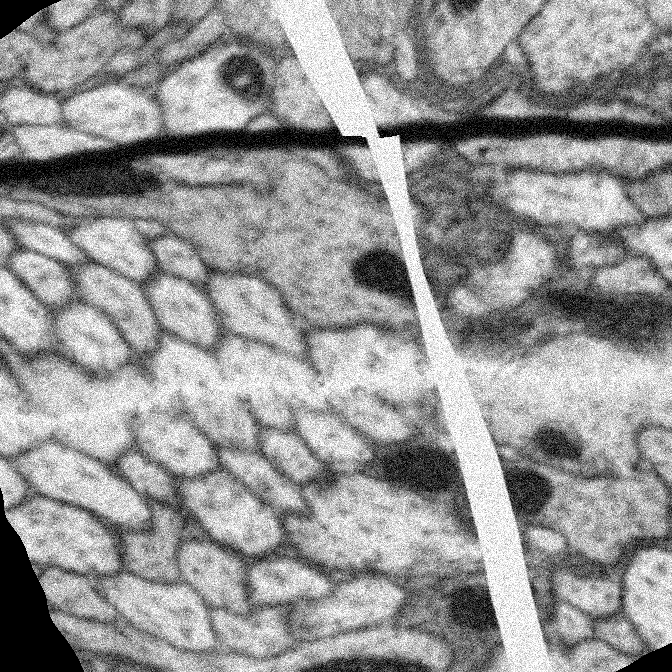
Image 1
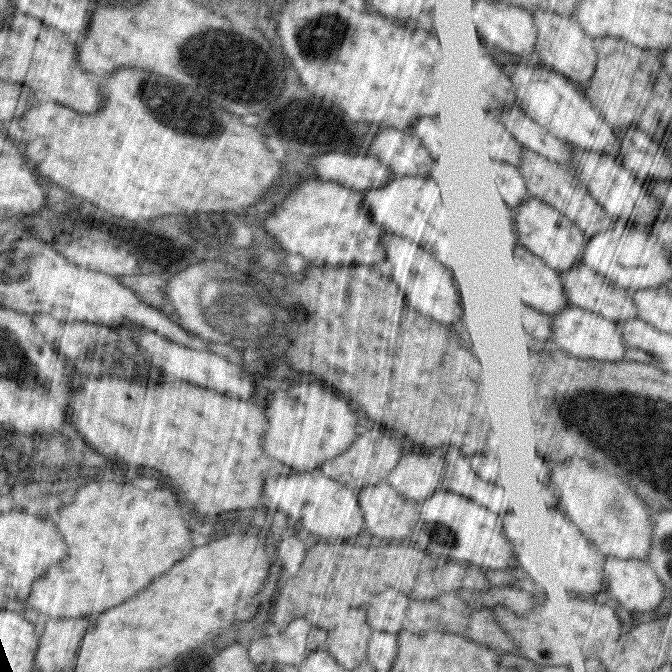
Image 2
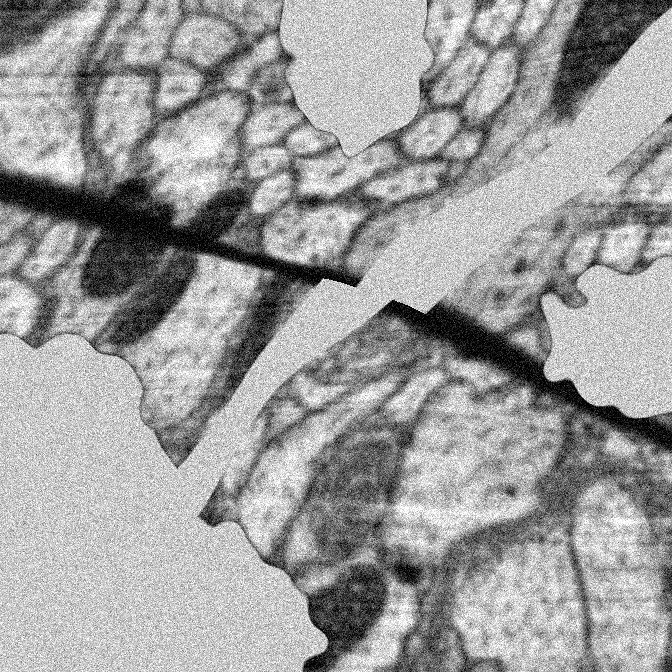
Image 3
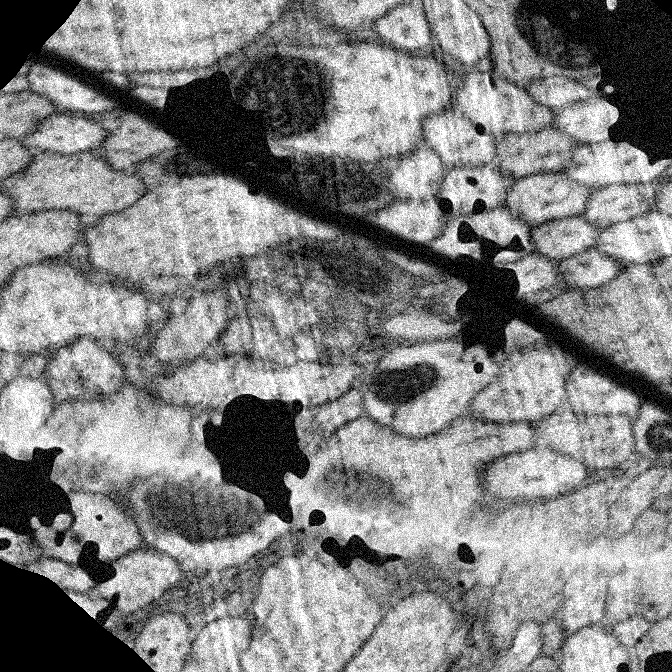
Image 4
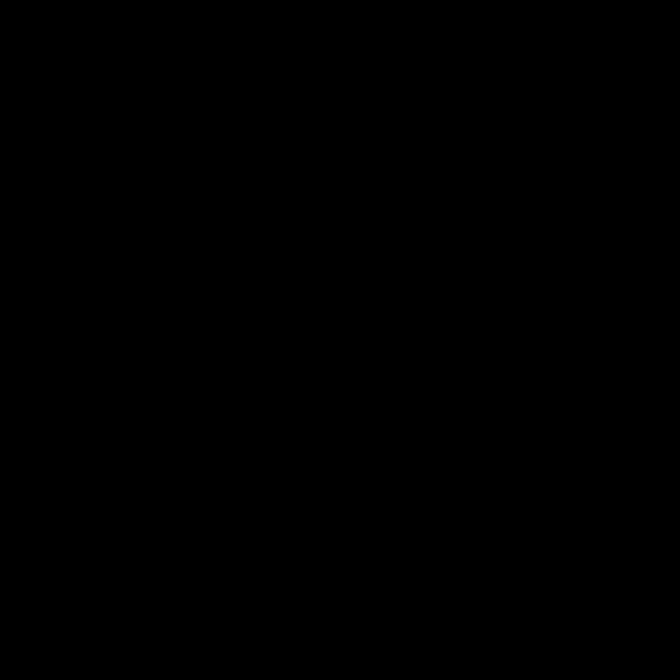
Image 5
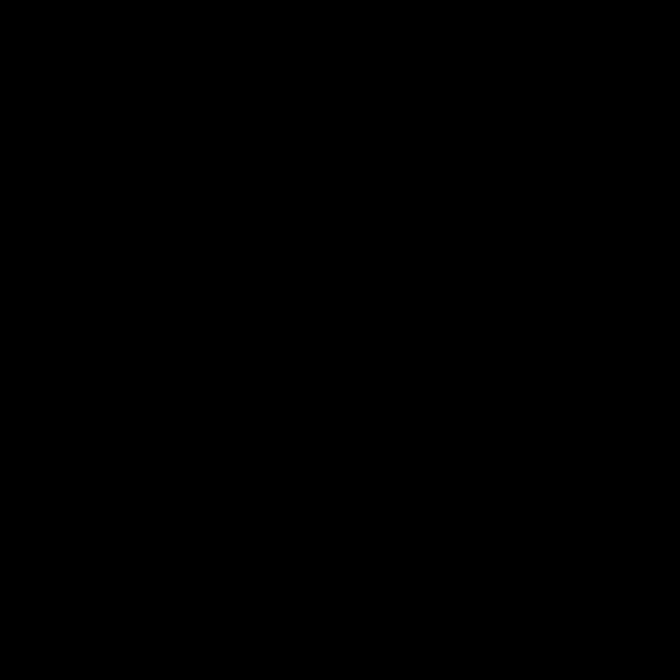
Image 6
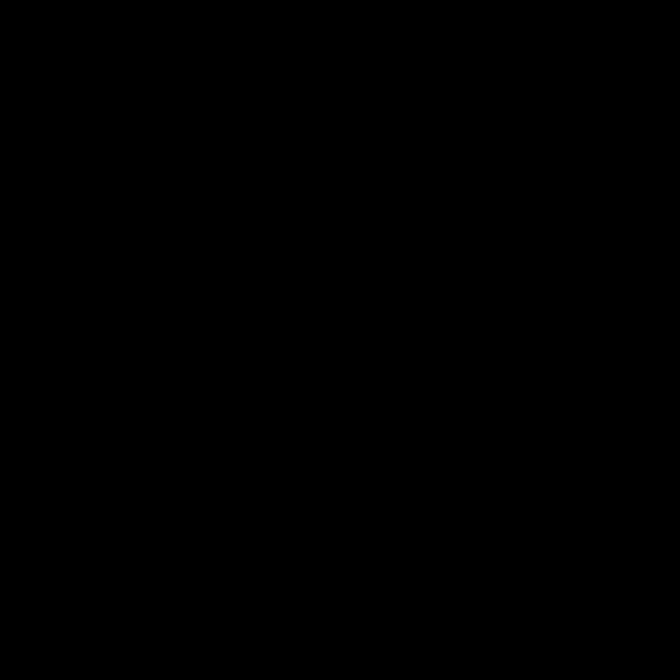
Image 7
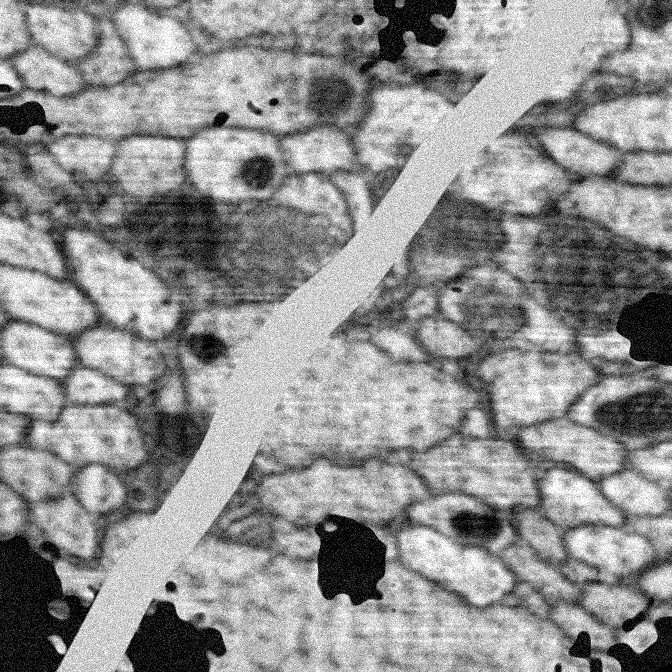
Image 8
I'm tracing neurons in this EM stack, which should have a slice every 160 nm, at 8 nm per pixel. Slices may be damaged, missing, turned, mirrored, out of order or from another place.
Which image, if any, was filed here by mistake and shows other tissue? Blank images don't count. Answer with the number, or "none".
none

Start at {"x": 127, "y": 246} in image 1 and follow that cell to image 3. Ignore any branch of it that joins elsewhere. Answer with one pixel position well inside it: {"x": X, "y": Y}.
{"x": 498, "y": 77}

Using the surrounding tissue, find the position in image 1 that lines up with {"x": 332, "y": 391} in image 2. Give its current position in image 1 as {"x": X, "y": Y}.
{"x": 339, "y": 182}

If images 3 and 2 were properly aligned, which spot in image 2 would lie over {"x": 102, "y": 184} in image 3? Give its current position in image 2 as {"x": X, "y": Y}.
{"x": 375, "y": 4}

